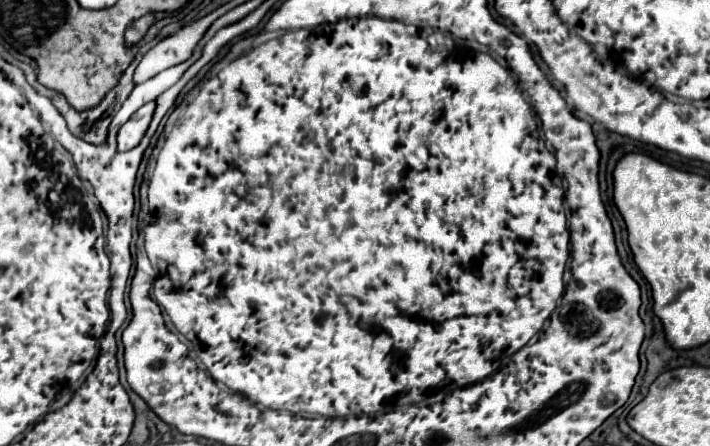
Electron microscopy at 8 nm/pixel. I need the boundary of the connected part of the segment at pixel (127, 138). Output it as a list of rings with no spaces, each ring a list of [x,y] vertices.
[[[150,101],[146,105],[142,105],[120,129],[118,133],[118,151],[126,151],[126,149],[132,149],[136,147],[142,137],[146,135],[148,127],[150,127],[150,121],[152,121],[152,115],[154,115],[154,109],[156,109],[156,101]]]

